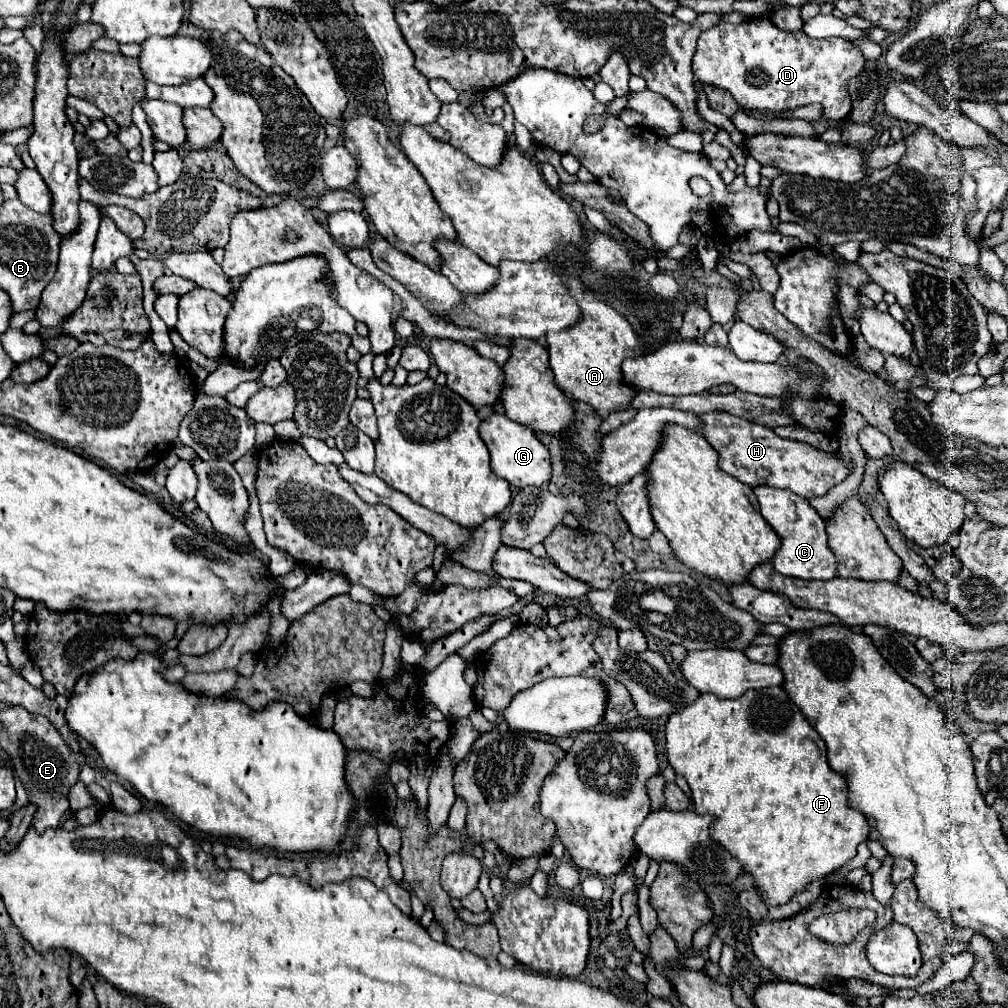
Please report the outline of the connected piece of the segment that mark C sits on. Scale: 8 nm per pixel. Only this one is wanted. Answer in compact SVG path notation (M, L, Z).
M771 486L753 488L763 518L773 526L773 530L781 538L781 548L773 556L771 564L783 576L807 578L807 580L829 580L835 578L835 556L831 556L831 548L827 548L827 532L825 522L819 512L801 496L795 496L789 490L779 490Z

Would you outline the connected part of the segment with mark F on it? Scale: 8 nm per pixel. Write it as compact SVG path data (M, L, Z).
M777 686L777 688L763 688L763 690L747 690L743 696L735 698L735 700L721 700L711 694L701 694L691 706L683 708L681 712L671 714L665 728L667 728L667 760L669 760L671 768L687 780L691 794L693 794L695 812L709 812L715 816L715 820L711 824L711 840L715 844L719 844L721 848L727 848L727 852L731 852L731 856L735 856L739 860L739 864L743 866L743 874L753 876L753 882L755 882L753 888L759 892L759 896L765 904L781 906L781 904L789 902L795 894L803 892L811 884L811 880L825 878L827 874L845 866L857 854L857 844L867 840L867 834L869 834L867 818L847 806L845 778L831 770L831 766L827 764L827 756L821 752L817 742L811 740L811 738L815 738L811 724L807 722L807 718L799 710L799 706L795 706L795 702L791 702L791 698L787 696L787 692L783 688Z

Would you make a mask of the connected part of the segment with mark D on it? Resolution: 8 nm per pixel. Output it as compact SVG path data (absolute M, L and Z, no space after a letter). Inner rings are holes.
M753 18L743 24L719 22L699 36L693 56L693 74L703 84L719 86L733 94L745 110L789 112L805 104L821 104L821 118L813 122L823 134L833 122L847 118L851 98L847 82L863 68L861 50L843 38L809 38L805 32L781 32L767 18Z

